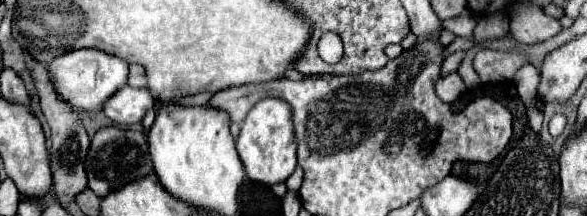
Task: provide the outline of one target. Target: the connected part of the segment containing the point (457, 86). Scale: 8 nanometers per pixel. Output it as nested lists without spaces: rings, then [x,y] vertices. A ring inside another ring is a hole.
[[[453,72],[453,74],[437,80],[435,92],[437,92],[437,96],[439,96],[443,102],[451,104],[451,102],[455,102],[455,100],[465,92],[465,84],[463,84],[463,80],[459,78],[459,74]]]

